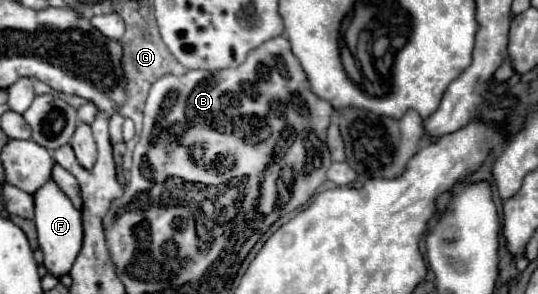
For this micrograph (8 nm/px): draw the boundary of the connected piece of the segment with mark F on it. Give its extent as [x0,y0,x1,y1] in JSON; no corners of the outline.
[33,180,83,278]

